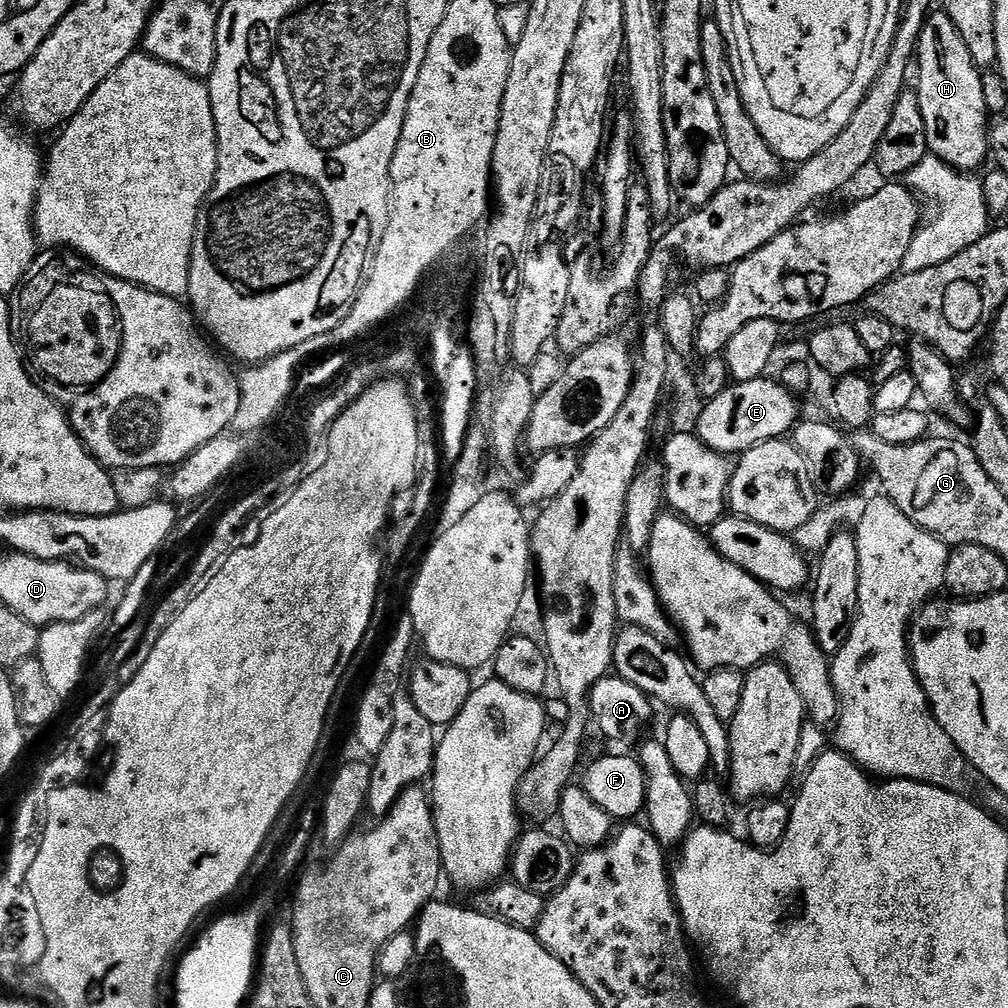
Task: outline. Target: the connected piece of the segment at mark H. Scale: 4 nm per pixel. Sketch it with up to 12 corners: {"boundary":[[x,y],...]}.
{"boundary":[[947,12],[929,15],[914,91],[931,155],[990,156],[976,67]]}

